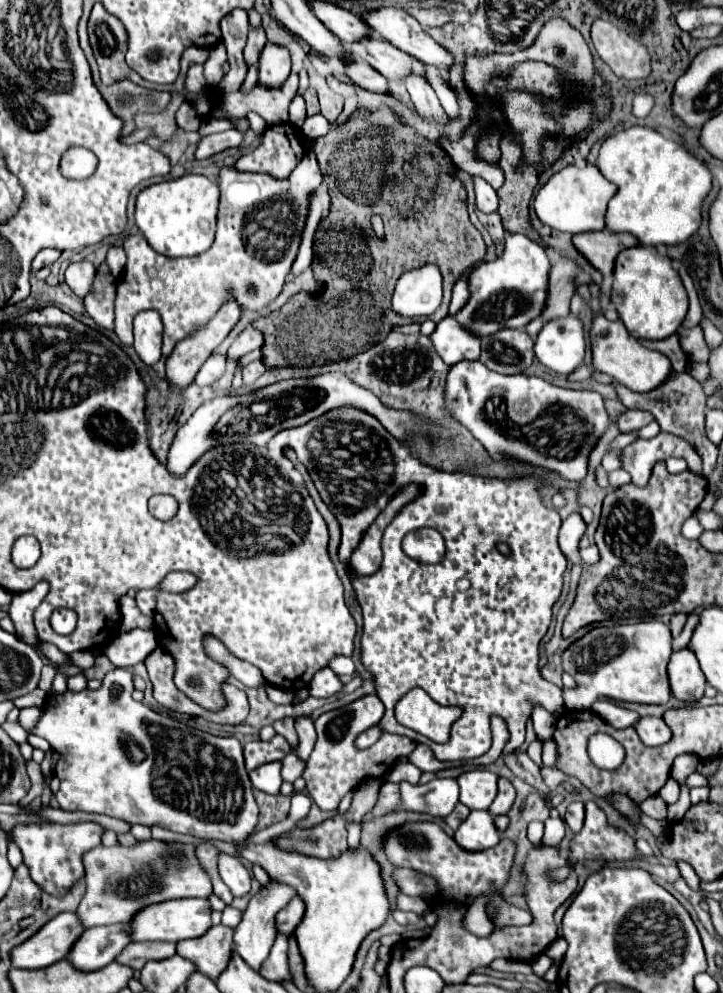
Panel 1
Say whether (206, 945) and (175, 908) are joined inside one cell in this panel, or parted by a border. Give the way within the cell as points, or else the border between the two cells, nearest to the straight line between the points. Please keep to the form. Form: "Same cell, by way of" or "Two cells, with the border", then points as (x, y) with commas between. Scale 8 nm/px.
Two cells, with the border (175, 944), (177, 942), (183, 941), (184, 939), (193, 939), (194, 937), (201, 937), (202, 935), (204, 935), (204, 933), (207, 933), (213, 926)

